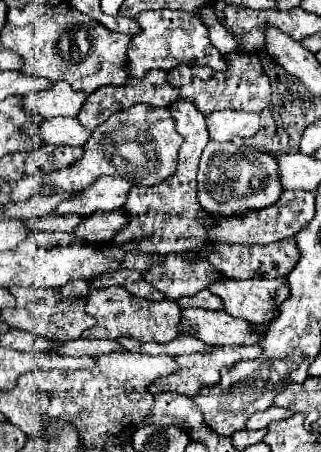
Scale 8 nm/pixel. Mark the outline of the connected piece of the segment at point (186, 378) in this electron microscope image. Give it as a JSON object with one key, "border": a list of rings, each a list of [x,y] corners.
{"border":[[[232,345],[216,347],[210,355],[178,355],[180,371],[160,378],[152,383],[150,391],[178,391],[182,395],[196,395],[196,389],[204,385],[214,385],[220,381],[220,369],[234,367],[240,361],[252,361],[262,353],[258,345]]]}

